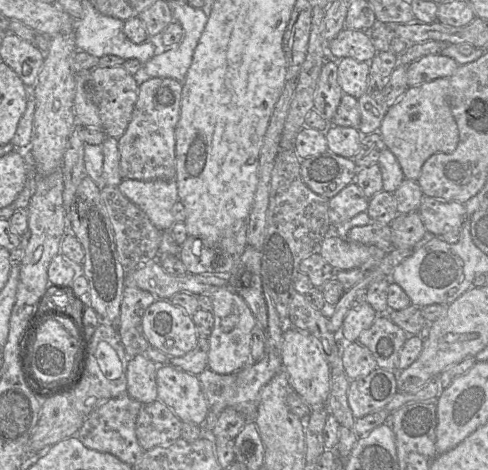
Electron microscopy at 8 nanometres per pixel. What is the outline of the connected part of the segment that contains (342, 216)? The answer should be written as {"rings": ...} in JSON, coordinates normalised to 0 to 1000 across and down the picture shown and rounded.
{"rings":[[[721,387],[672,426],[672,457],[680,483],[715,470],[740,451],[750,451],[756,423],[736,396]]]}

